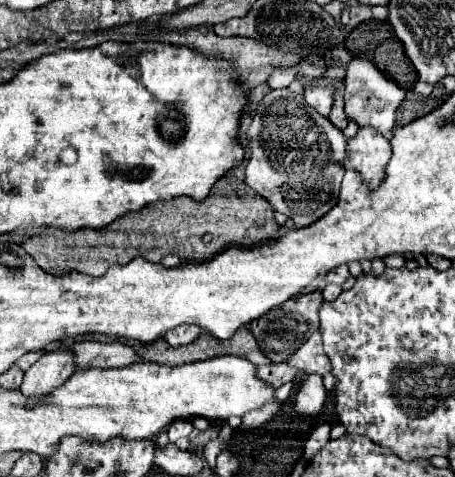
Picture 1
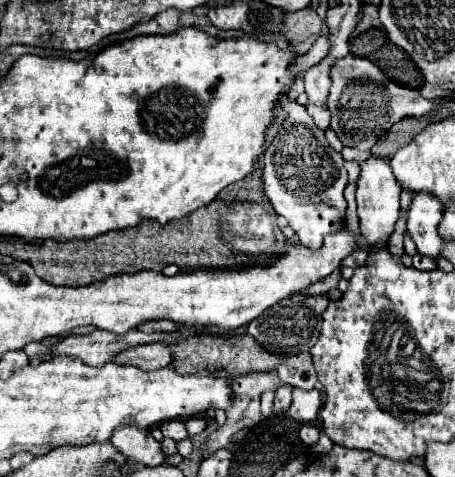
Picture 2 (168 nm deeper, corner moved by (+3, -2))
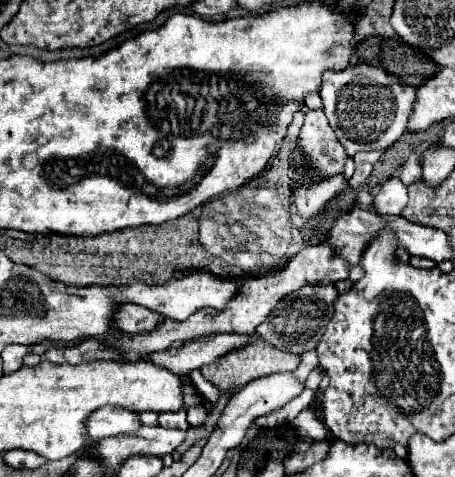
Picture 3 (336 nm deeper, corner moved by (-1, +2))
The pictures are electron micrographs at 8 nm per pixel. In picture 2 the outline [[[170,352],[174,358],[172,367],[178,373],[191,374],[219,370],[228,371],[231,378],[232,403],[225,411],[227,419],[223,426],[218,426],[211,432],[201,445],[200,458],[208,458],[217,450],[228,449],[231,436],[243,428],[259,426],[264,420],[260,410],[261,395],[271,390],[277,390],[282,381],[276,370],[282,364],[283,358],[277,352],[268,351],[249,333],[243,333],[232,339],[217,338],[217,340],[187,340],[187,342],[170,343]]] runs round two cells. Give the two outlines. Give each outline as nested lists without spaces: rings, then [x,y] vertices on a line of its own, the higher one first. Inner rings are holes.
[[[243,333],[232,339],[217,338],[217,340],[187,340],[187,342],[170,343],[170,352],[174,358],[172,367],[178,373],[191,374],[219,370],[228,371],[230,378],[236,378],[252,372],[273,372],[282,364],[283,358],[277,352],[268,351],[249,333]]]
[[[276,371],[260,373],[252,372],[231,379],[232,403],[225,411],[227,419],[223,426],[218,426],[215,432],[211,432],[207,440],[202,443],[200,447],[200,458],[208,458],[208,456],[213,455],[217,450],[228,449],[231,442],[231,436],[235,434],[235,432],[239,432],[239,430],[243,430],[243,428],[259,426],[264,420],[260,410],[261,395],[269,389],[274,391],[277,390],[281,384],[282,381],[278,377]]]

